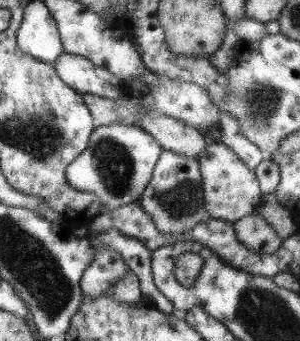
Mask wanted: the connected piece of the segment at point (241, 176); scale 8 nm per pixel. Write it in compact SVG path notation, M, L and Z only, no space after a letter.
M209 141L197 160L203 181L205 211L209 217L233 223L256 212L262 199L259 181L254 171L247 168L232 149L220 141Z

